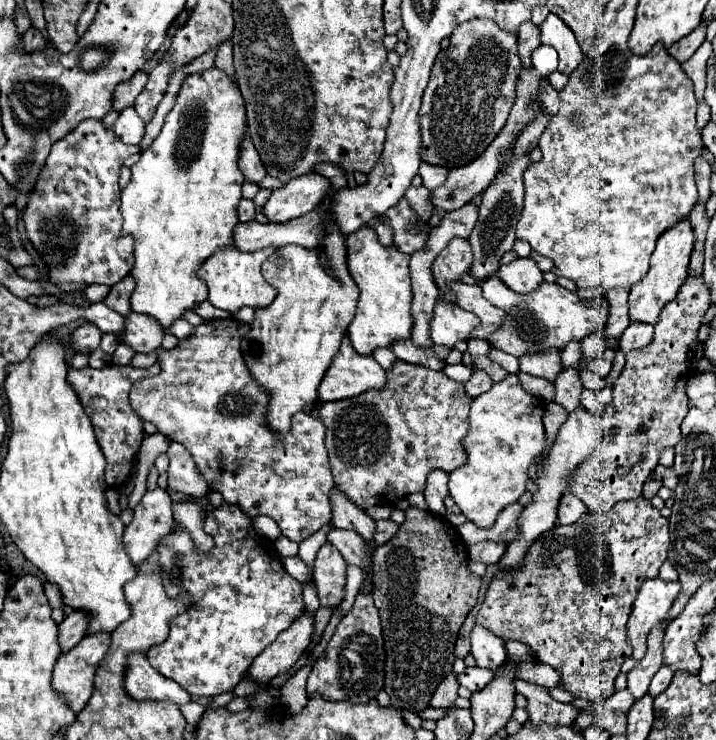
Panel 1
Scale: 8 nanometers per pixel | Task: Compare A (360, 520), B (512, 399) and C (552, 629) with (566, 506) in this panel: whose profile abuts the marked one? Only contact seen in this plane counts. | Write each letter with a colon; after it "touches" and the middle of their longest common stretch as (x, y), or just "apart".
A: apart
B: apart
C: touches (573, 523)

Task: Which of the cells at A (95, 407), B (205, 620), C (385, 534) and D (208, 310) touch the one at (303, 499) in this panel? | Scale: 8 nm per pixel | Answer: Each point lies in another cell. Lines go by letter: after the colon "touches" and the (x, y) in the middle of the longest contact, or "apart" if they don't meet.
A: touches (131, 386)
B: touches (240, 508)
C: apart
D: touches (218, 319)

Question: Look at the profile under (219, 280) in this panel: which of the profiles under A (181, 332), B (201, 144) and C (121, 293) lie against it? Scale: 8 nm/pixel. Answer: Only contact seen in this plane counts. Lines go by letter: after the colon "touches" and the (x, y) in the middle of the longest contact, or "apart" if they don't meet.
A: apart
B: touches (202, 263)
C: apart

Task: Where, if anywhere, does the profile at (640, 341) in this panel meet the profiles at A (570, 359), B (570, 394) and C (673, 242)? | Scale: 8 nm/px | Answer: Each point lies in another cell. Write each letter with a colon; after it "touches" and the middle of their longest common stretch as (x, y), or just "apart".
A: apart
B: apart
C: touches (643, 322)

